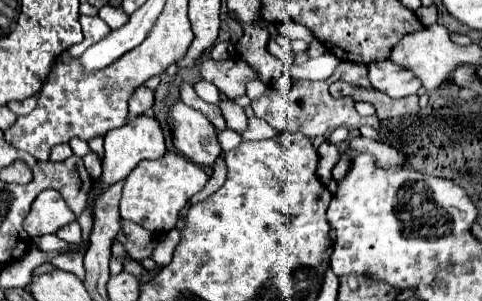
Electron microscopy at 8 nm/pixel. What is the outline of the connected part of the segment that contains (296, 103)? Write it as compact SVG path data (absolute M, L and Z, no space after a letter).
M339 62L339 66L335 68L335 72L321 82L295 82L293 90L289 92L289 96L279 94L279 90L269 84L265 94L259 96L257 100L251 100L251 108L255 110L255 116L265 120L271 128L275 128L277 132L301 132L307 134L309 138L315 136L327 136L331 130L335 130L337 126L349 126L349 128L359 128L363 124L369 124L373 128L379 128L379 120L377 118L361 118L355 110L355 102L351 102L351 98L333 98L329 94L329 86L335 80L345 80L351 84L361 84L361 86L371 86L367 80L367 66L359 66L355 62Z

